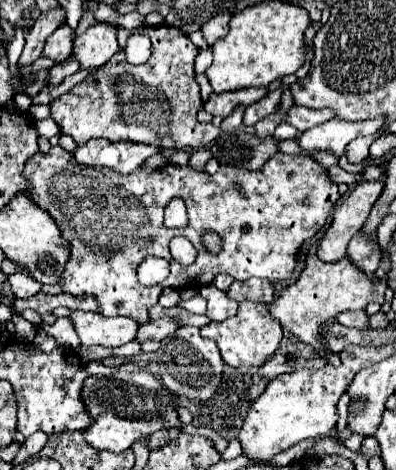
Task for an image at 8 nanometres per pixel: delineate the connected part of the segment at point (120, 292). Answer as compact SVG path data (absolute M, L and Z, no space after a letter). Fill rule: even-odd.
M60 145L52 147L48 153L36 153L28 163L24 177L30 181L30 191L34 201L48 211L62 229L64 239L70 243L70 259L62 273L62 289L70 295L94 295L100 305L100 313L124 315L136 319L140 325L150 321L148 307L158 303L162 289L200 289L210 285L216 275L226 273L234 281L246 281L250 277L262 277L272 283L286 281L292 277L296 269L296 257L300 247L316 237L316 233L326 225L332 209L336 207L340 193L338 187L326 177L326 169L320 167L314 159L304 155L286 155L276 153L266 161L260 171L246 171L232 165L222 165L216 175L208 175L206 171L196 171L192 167L176 167L166 165L160 169L138 167L128 175L120 175L112 169L86 167L74 161L74 155L64 151ZM180 197L188 209L188 225L182 229L164 229L164 209L174 199ZM206 231L216 231L222 239L222 249L218 255L212 255L204 243L202 235ZM154 235L154 241L148 243L148 237ZM172 237L186 237L196 249L198 257L192 265L184 267L176 263L168 251L168 243ZM146 255L164 257L170 263L170 277L156 287L144 287L138 283L136 267L146 259Z

